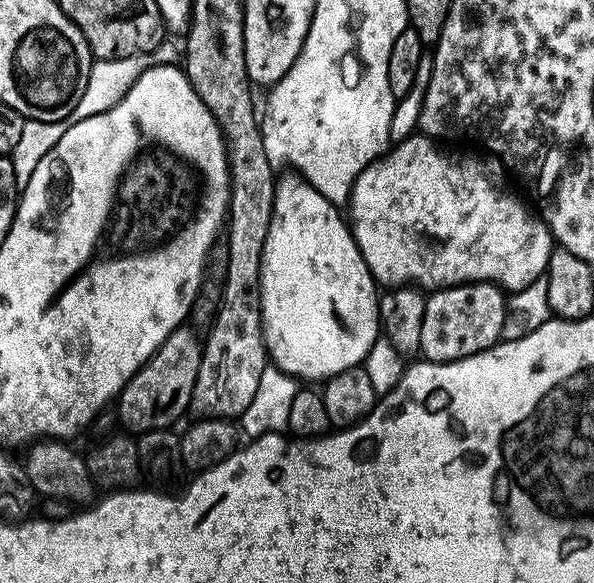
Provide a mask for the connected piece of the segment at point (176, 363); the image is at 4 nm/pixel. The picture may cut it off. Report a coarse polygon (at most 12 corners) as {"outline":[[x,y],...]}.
{"outline":[[180,326],[117,397],[135,434],[188,411],[200,349]]}

